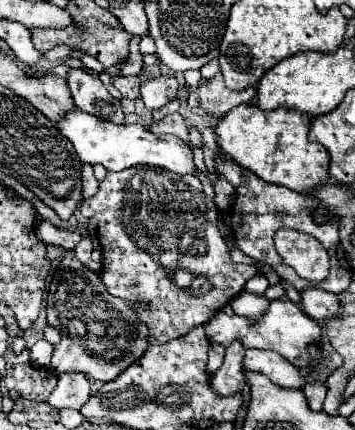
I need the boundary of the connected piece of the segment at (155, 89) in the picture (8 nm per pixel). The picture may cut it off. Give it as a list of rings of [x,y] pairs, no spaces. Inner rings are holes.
[[[165,73],[165,75],[143,81],[139,89],[139,97],[147,109],[161,109],[165,103],[175,99],[177,87],[179,87],[177,77]]]

